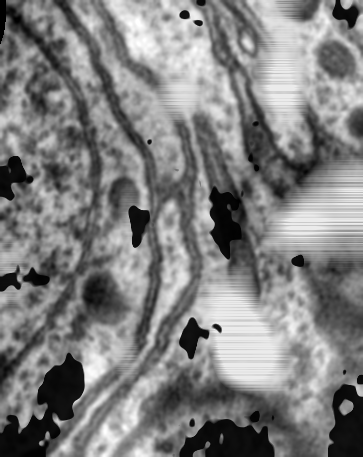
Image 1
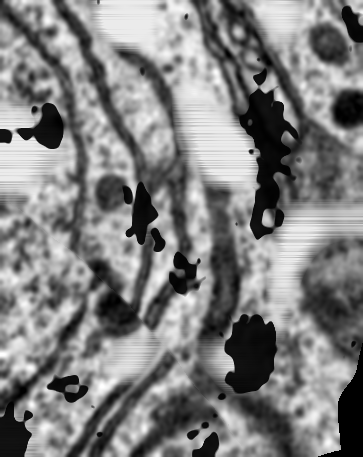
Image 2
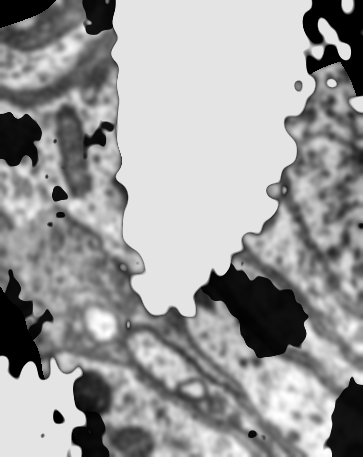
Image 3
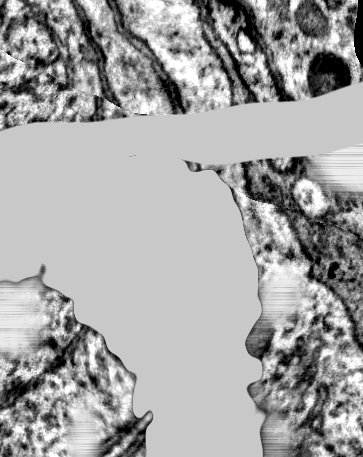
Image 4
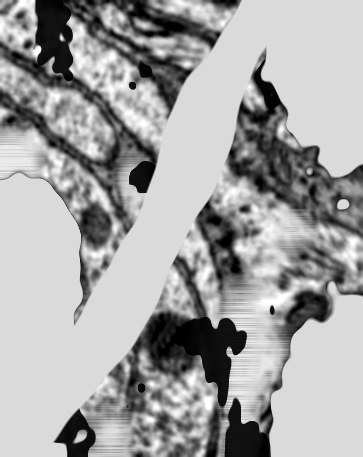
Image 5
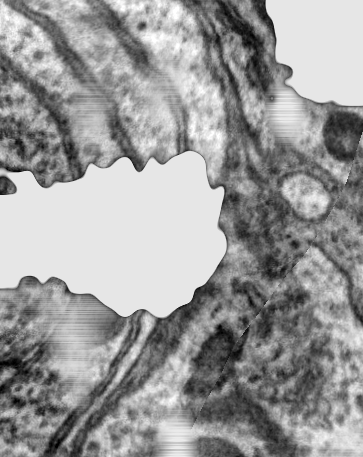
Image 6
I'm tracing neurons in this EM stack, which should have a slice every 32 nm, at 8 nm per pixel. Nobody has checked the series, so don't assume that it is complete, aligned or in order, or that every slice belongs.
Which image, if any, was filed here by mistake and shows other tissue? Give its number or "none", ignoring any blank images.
none

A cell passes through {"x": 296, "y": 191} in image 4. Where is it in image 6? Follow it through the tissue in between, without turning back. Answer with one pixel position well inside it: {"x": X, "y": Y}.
{"x": 307, "y": 195}

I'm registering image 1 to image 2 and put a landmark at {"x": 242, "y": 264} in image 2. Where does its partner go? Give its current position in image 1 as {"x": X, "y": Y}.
{"x": 262, "y": 277}

